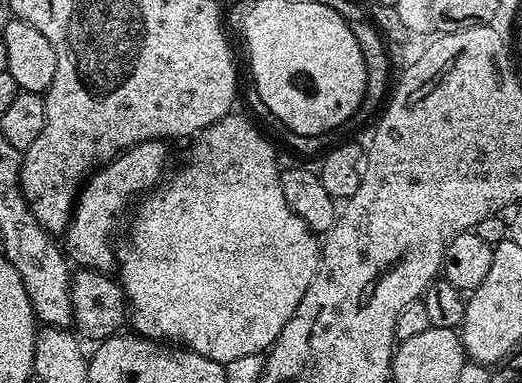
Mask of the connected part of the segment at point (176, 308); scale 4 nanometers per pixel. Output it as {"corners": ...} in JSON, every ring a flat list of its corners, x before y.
{"corners":[[239,111,226,113,221,119,217,119,217,123,204,129,198,140,200,141,192,147,187,162,134,206,135,218,131,221,127,246,123,250,120,248,117,253,117,281,126,297,130,309,129,321,130,324,135,324,133,329,136,334,148,339,158,339,163,343,178,343,182,348,191,349,197,355,213,359,218,365,225,367,233,359,242,359,243,356,254,353,263,355,270,350,277,335,281,335,285,323,293,319,293,311,297,311,297,303,301,303,305,291,309,291,309,283,313,283,313,275,319,266,321,241,285,203,285,195,281,192,279,182,281,164,275,158,275,149,259,134,258,127,249,118,242,117]]}

